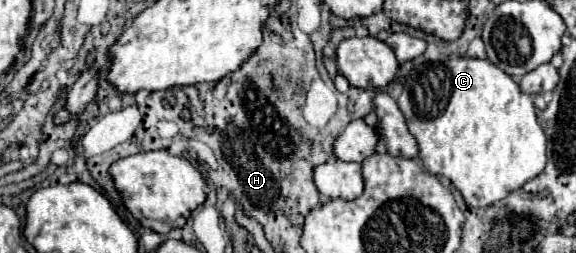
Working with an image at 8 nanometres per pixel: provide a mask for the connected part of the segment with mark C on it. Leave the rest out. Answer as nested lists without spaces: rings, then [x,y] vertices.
[[[443,58],[439,62],[419,62],[409,72],[397,104],[405,116],[409,132],[419,144],[419,158],[427,172],[445,176],[475,208],[491,206],[527,180],[539,176],[547,162],[547,138],[539,116],[552,98],[551,92],[525,94],[519,84],[487,58]]]

